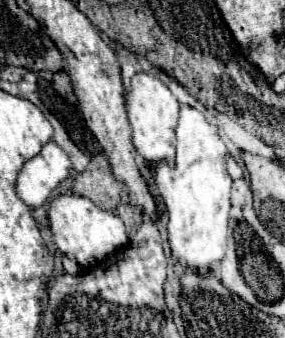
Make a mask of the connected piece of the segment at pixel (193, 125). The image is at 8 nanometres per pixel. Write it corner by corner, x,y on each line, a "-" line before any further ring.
181,104
175,166
159,162
155,184
169,212
171,252
183,268
209,272
213,264
225,256
229,236
233,238
233,228
238,222
239,213
243,213
243,206
233,206
231,202
233,184
231,189
231,176
227,174
225,156
227,148
219,138
217,126
211,124
197,108

